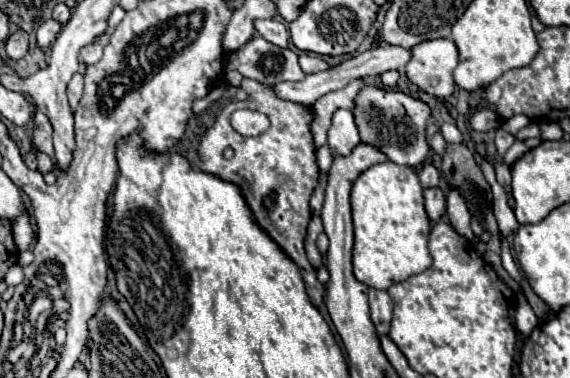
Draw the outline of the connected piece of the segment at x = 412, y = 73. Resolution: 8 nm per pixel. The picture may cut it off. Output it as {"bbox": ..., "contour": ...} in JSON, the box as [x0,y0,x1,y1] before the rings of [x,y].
{"bbox":[406,38,458,98],"contour":[[[450,38],[422,42],[412,48],[412,60],[406,64],[406,76],[420,90],[436,98],[454,94],[452,72],[458,66],[458,50]]]}

